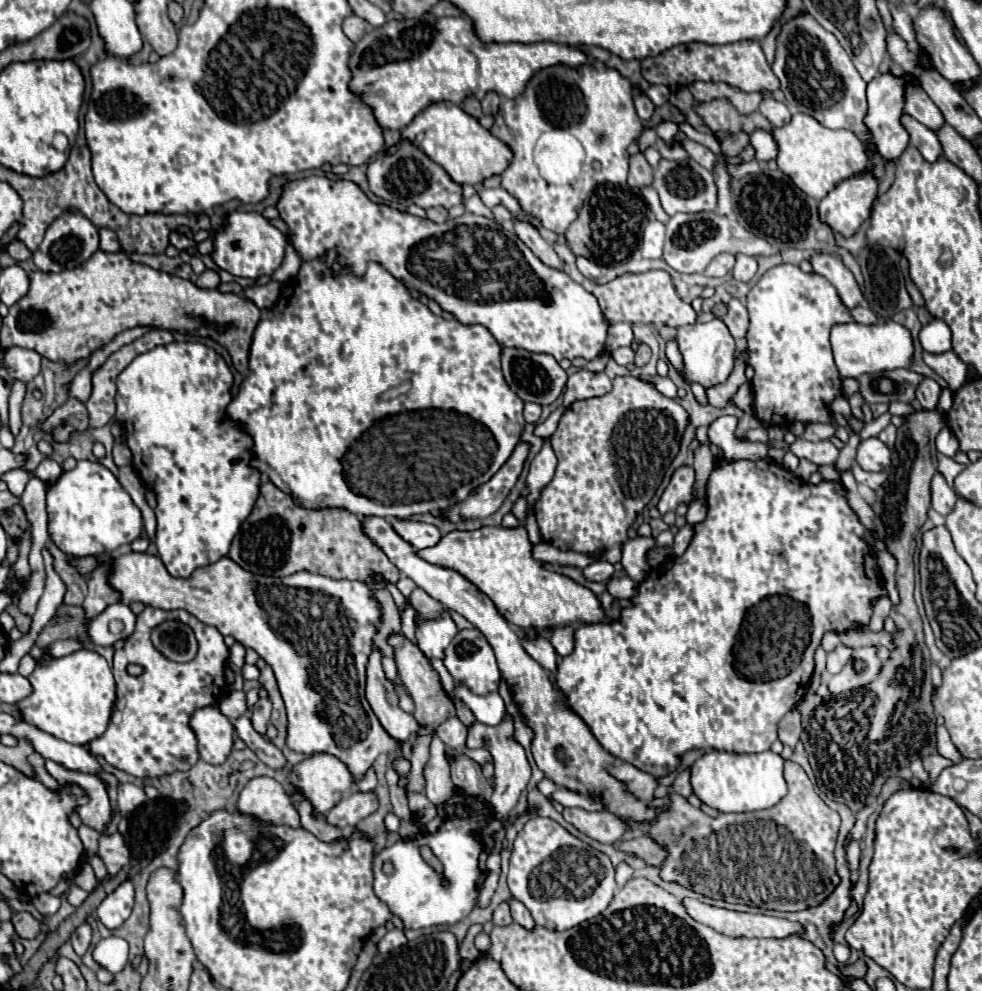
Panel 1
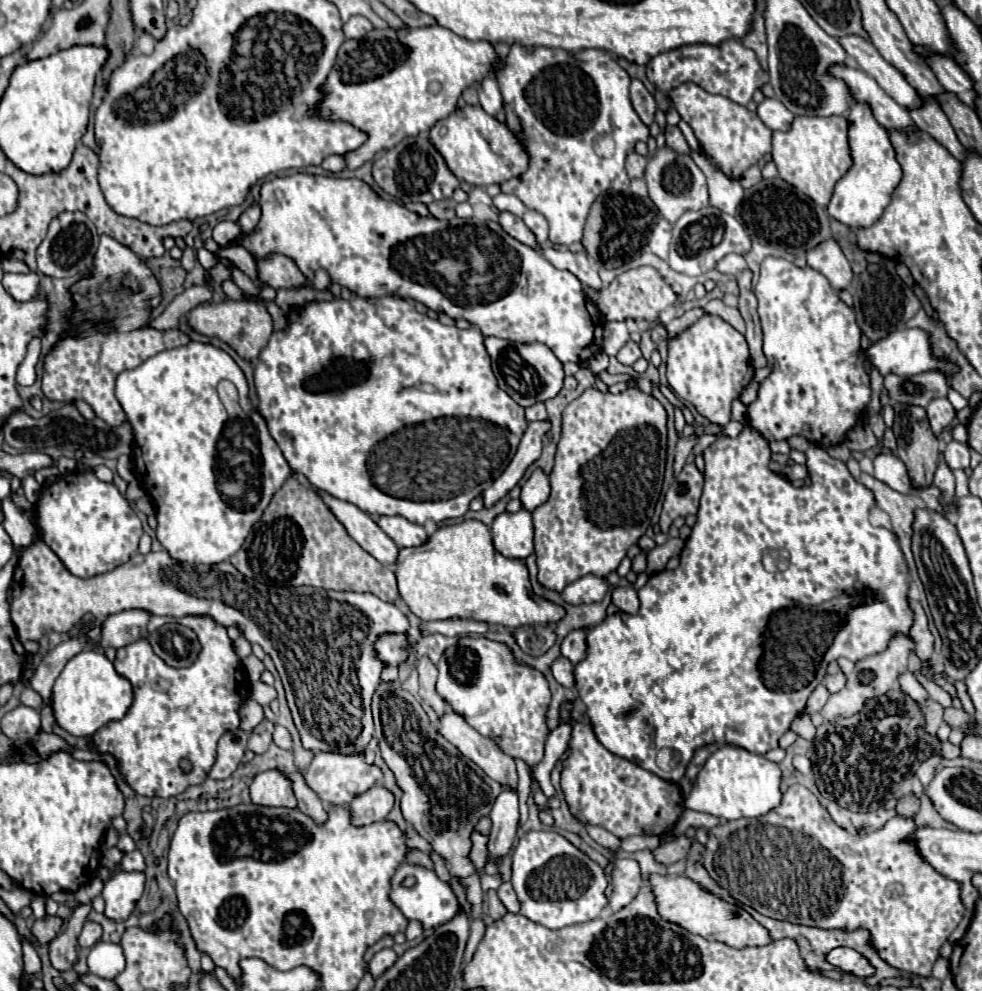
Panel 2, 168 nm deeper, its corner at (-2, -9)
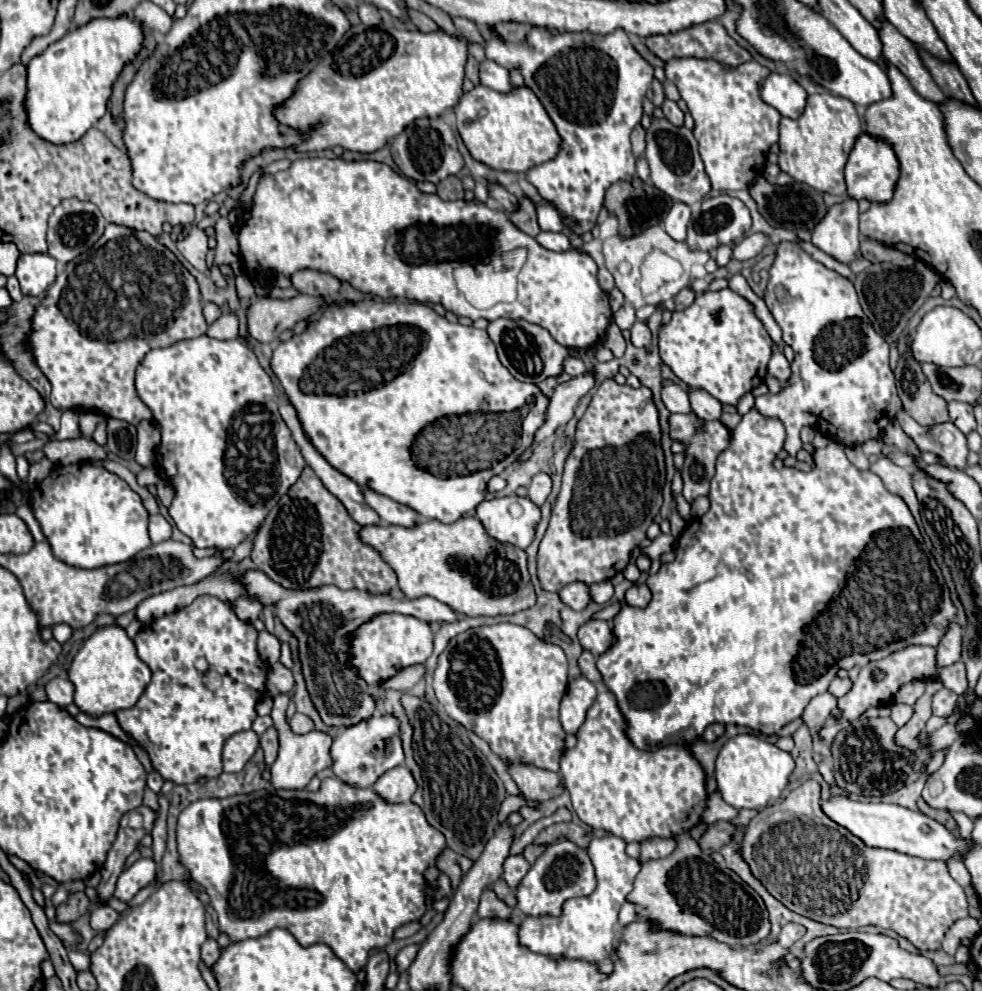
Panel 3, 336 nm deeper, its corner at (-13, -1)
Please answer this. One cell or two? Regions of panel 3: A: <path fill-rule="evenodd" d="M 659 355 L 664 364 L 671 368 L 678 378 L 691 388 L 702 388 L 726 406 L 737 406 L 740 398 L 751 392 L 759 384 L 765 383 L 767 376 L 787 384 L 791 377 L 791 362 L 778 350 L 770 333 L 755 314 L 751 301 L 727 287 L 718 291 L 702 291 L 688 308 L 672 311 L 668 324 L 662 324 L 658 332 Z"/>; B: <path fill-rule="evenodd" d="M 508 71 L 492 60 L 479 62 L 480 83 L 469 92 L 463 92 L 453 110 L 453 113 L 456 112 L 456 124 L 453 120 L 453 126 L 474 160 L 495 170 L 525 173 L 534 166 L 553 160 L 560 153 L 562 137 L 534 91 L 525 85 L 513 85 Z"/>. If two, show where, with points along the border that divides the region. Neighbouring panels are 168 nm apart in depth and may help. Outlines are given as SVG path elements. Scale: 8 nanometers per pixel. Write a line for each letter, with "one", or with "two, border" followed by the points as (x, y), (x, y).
A: two, border (774, 344), (766, 367), (767, 375)
B: two, border (478, 83), (502, 92), (507, 91), (512, 84)

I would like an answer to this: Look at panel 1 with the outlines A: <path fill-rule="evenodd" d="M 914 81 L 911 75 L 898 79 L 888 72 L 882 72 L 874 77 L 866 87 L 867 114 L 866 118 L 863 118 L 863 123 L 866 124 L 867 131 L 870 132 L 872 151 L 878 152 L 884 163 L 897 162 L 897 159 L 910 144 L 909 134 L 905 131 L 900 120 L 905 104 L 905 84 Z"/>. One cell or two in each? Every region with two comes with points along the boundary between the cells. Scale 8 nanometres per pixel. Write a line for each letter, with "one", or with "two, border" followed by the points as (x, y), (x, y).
A: one

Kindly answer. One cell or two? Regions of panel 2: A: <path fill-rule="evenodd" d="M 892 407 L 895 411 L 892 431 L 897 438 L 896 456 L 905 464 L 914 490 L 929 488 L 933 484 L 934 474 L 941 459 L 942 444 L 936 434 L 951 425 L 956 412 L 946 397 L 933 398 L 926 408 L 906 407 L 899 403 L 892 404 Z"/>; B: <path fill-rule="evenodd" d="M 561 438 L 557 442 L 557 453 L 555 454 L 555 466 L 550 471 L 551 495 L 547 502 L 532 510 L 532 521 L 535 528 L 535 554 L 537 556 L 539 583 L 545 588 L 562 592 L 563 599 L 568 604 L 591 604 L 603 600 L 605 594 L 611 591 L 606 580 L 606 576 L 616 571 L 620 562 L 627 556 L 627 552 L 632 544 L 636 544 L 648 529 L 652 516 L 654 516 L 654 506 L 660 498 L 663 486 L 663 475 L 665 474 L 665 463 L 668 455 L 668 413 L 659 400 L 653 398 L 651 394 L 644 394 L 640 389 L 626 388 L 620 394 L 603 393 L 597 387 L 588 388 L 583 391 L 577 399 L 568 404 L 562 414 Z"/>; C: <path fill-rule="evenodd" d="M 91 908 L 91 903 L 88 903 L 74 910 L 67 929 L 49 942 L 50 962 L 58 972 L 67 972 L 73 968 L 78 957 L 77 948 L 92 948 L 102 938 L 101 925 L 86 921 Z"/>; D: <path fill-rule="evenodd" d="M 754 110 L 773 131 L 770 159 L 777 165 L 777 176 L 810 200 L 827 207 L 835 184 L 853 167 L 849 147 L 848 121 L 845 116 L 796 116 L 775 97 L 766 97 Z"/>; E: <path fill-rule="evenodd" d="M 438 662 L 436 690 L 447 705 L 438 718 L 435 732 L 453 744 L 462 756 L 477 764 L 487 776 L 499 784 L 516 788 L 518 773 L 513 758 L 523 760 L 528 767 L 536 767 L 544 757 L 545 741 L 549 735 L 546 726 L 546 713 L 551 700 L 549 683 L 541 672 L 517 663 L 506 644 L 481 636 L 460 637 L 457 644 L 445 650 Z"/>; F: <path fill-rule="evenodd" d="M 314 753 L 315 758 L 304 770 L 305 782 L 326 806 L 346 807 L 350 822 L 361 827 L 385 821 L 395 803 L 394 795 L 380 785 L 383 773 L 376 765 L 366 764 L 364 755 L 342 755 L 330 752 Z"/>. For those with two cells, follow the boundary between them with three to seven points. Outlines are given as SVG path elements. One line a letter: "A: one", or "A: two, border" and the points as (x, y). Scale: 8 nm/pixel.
A: two, border (924, 408), (929, 426), (935, 434)
B: two, border (604, 577), (595, 573), (588, 573), (571, 581), (562, 591)
C: two, border (86, 921), (78, 933), (76, 939), (77, 947)
D: two, border (796, 117), (785, 131), (773, 131)
E: two, border (447, 704), (471, 726), (483, 735), (490, 737), (508, 755), (513, 757)
F: two, border (379, 783), (377, 782), (359, 793), (347, 807)

